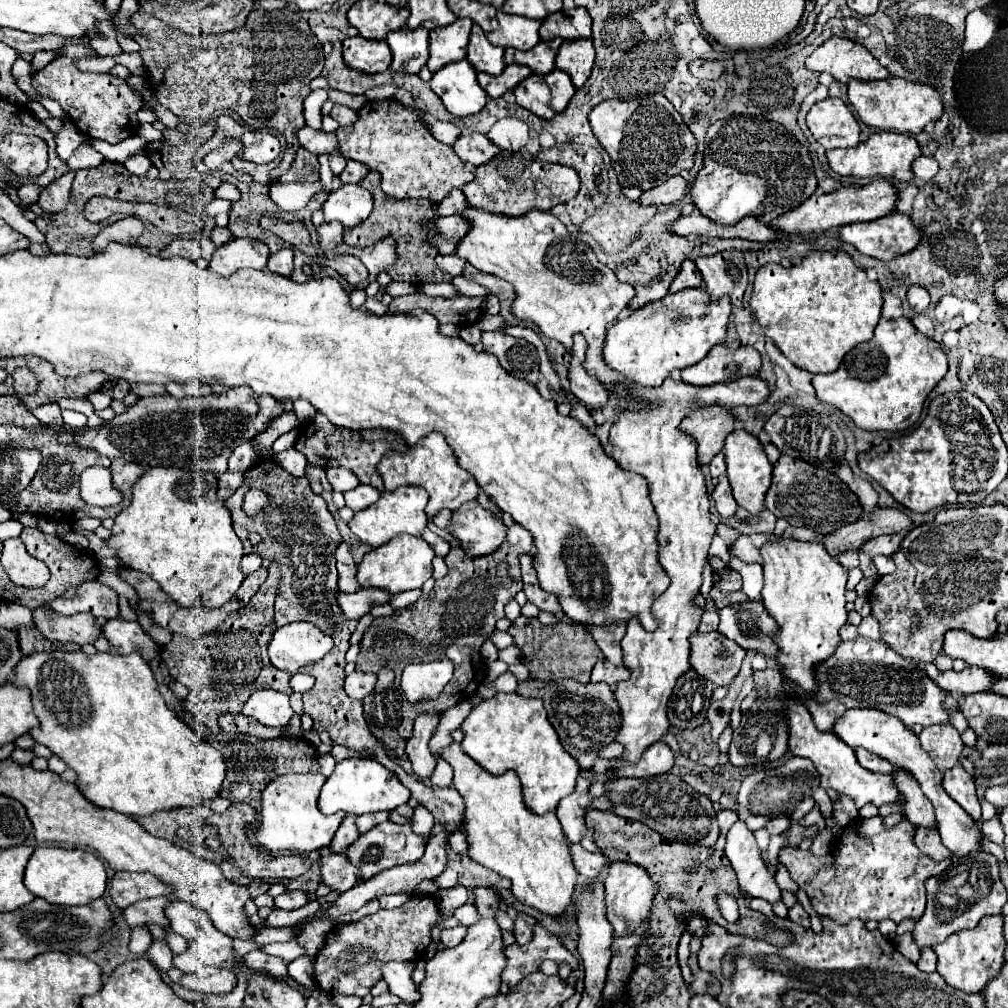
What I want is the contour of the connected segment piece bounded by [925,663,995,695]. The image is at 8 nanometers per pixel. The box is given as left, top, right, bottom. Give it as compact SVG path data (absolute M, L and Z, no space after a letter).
M927 664L927 675L942 690L948 692L961 692L962 695L969 695L987 690L991 686L991 682L995 680L995 676L991 676L987 670L977 668L977 666L969 666L962 672L956 672L953 669L944 673L939 672L934 664Z

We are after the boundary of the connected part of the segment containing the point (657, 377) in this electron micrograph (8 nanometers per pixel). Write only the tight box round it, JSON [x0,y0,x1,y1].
[603,286,731,386]

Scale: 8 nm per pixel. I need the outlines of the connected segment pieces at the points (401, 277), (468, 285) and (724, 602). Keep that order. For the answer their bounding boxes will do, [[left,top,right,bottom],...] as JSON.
[[345,172,445,284],[451,276,487,296],[711,588,747,608]]

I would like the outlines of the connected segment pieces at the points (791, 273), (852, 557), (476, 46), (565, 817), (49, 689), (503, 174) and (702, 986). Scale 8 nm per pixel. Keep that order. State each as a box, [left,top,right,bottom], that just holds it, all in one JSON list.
[[751,250,883,374],[837,550,859,570],[467,26,505,74],[557,780,591,842],[13,650,227,816],[463,152,579,214],[691,970,721,996]]

